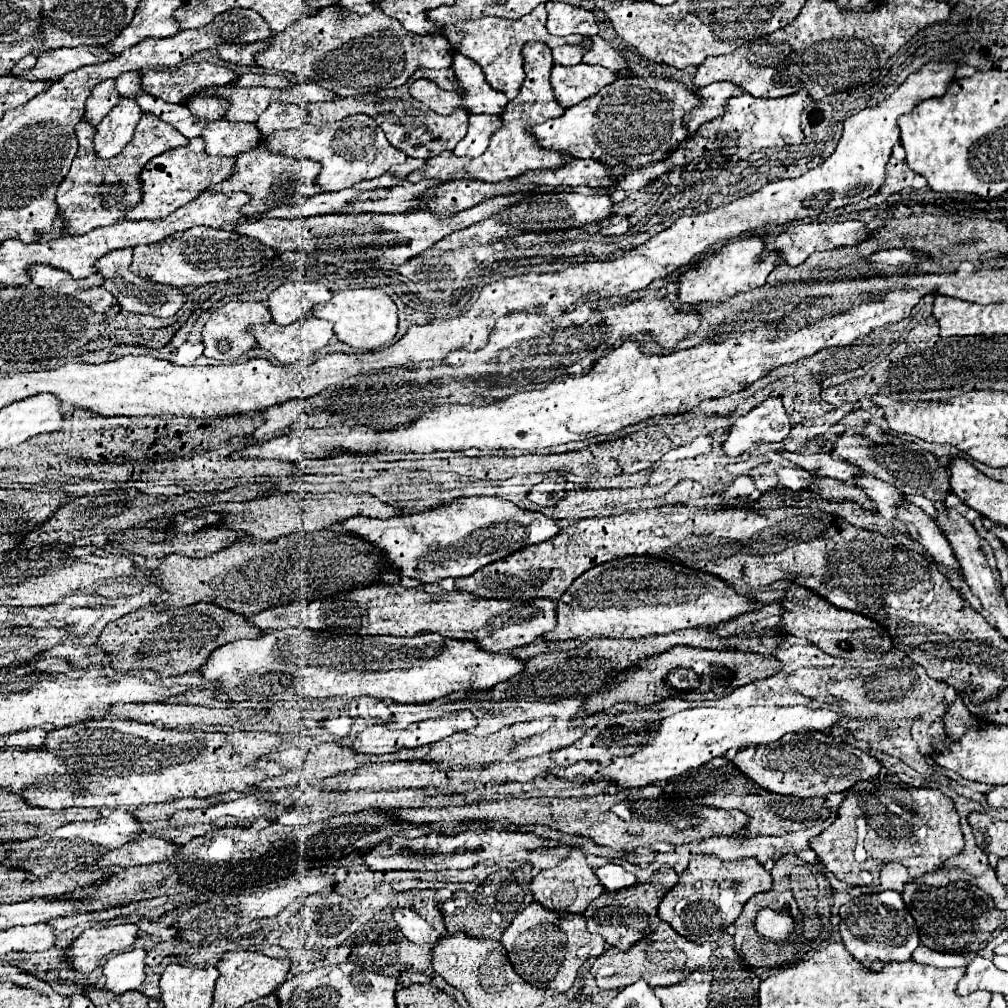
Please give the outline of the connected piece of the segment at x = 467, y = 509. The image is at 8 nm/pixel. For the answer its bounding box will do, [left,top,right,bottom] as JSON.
[336,496,560,584]

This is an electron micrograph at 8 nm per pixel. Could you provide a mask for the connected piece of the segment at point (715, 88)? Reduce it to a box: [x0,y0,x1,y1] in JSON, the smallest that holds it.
[684,82,738,136]

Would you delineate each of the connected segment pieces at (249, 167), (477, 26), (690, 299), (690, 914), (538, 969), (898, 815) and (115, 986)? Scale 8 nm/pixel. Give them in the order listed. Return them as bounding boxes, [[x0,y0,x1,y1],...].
[[208,144,322,218],[458,6,584,100],[676,234,778,306],[658,856,772,944],[500,902,604,992],[810,774,964,888],[102,948,146,994]]

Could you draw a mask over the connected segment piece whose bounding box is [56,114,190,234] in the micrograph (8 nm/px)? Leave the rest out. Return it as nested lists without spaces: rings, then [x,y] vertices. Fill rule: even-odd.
[[[144,114],[140,118],[130,144],[118,156],[110,160],[100,160],[98,156],[94,156],[94,150],[92,150],[94,126],[86,124],[86,120],[76,124],[76,136],[80,142],[78,154],[72,160],[72,168],[56,194],[56,202],[64,216],[64,224],[70,224],[70,232],[66,234],[86,234],[92,228],[108,226],[122,220],[124,212],[132,208],[134,204],[138,204],[142,196],[140,182],[138,182],[138,172],[142,170],[142,166],[146,166],[146,162],[152,160],[156,154],[162,154],[178,146],[186,146],[190,142],[174,126],[162,122],[160,118],[152,114]]]

